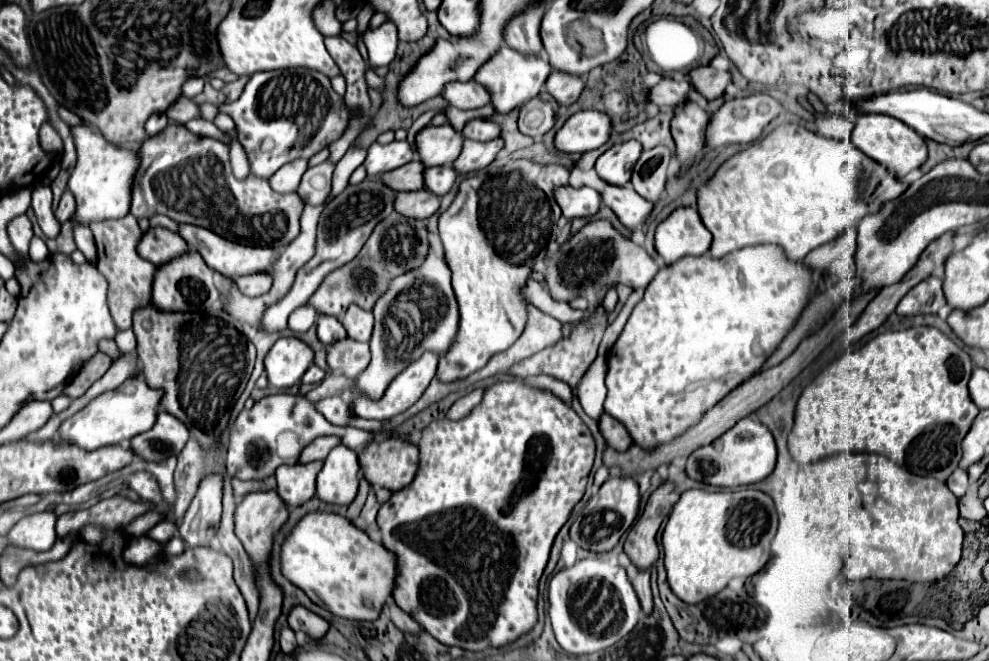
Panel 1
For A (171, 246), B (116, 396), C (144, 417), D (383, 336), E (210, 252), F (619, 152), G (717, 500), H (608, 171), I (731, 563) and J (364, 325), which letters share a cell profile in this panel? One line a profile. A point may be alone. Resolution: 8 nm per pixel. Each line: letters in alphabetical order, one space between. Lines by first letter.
A
B C
D
E
F H
G I
J

